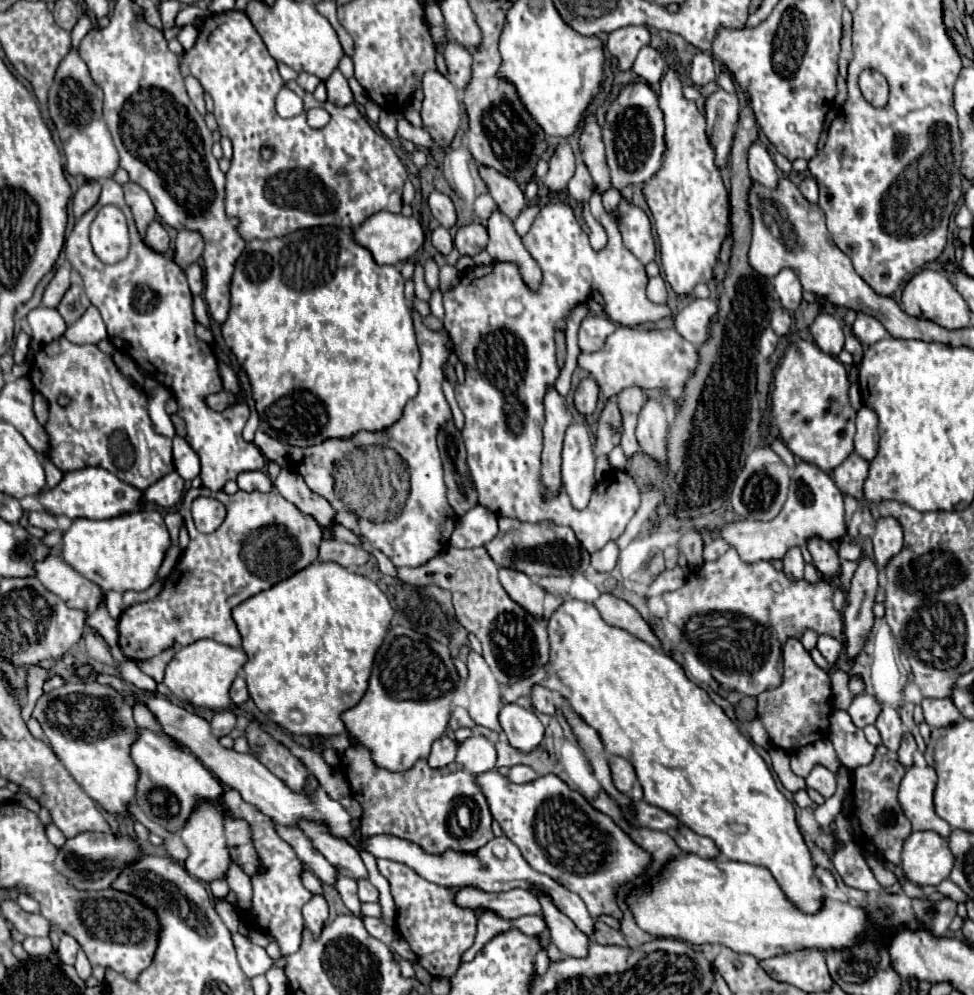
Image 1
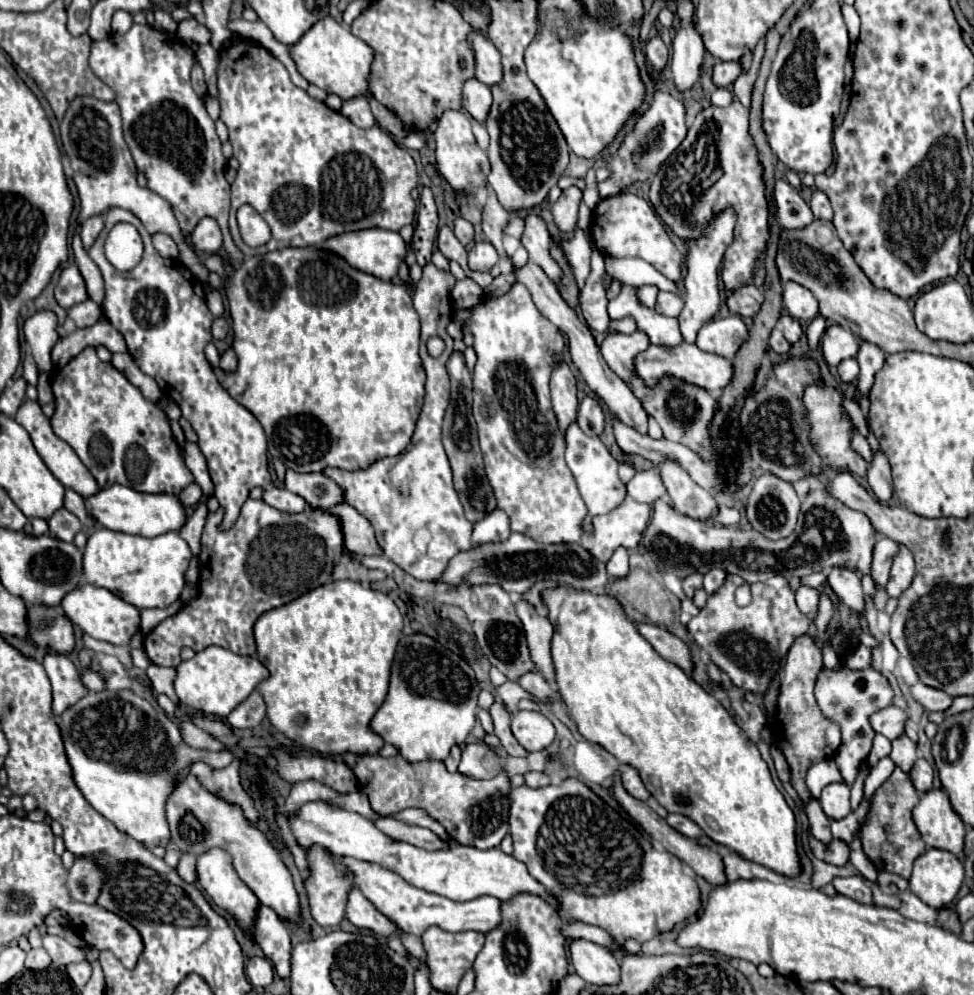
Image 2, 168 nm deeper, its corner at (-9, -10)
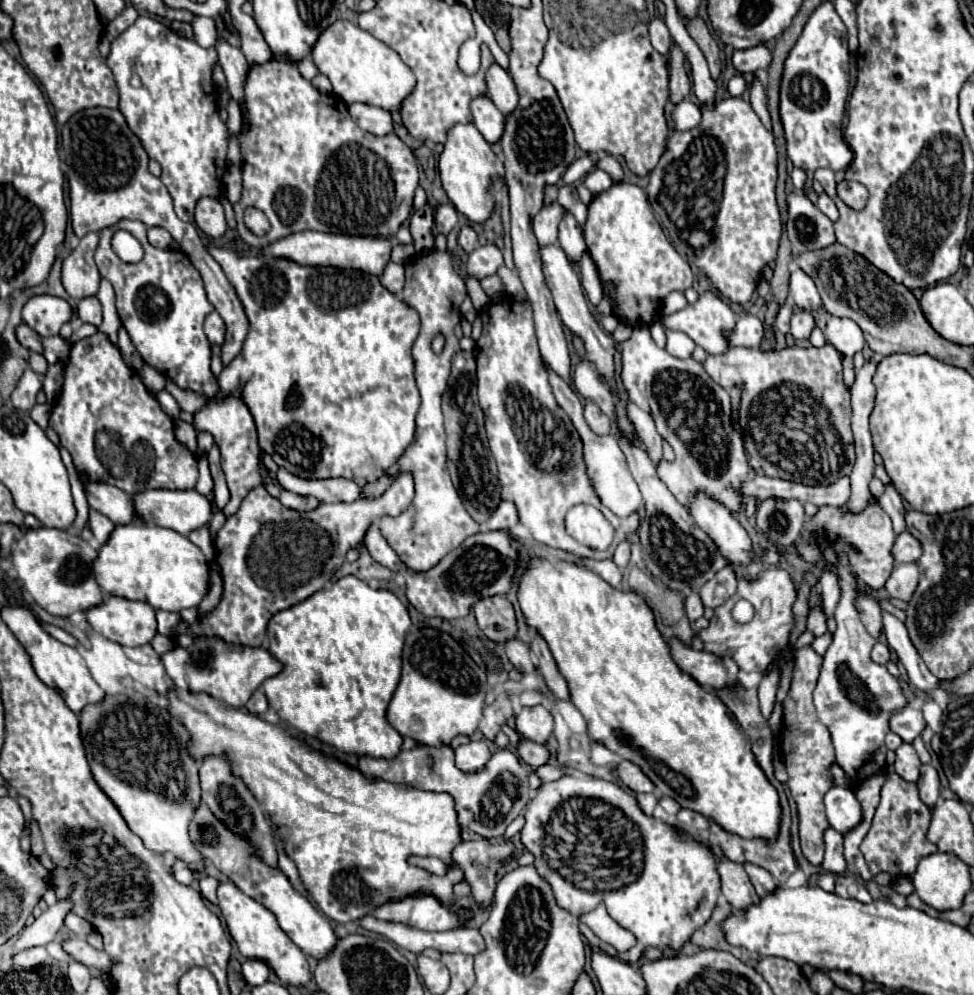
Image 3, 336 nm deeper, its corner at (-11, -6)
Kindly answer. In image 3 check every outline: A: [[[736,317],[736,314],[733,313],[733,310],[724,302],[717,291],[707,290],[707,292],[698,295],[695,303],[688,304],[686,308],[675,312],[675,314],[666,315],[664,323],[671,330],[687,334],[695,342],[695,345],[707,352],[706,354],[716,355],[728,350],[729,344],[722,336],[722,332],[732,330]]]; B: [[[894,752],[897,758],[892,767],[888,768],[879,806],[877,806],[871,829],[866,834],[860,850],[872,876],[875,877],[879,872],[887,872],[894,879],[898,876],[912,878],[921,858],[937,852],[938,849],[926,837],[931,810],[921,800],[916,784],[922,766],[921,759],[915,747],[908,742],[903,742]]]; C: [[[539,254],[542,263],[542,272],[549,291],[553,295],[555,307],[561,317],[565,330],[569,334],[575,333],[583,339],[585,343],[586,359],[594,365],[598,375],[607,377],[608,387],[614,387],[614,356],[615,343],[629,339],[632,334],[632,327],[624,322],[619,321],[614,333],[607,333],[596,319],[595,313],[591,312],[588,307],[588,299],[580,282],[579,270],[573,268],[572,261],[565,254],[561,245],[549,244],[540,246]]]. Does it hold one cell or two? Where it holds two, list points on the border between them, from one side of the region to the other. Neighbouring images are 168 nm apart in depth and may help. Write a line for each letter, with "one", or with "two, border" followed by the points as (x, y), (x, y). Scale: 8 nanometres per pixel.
A: one
B: two, border (891, 768), (903, 778), (915, 782)
C: one

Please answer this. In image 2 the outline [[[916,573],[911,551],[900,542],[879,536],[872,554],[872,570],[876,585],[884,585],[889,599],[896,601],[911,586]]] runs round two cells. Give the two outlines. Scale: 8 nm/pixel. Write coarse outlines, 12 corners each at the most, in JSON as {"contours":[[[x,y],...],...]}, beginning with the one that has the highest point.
{"contours":[[[879,536],[870,574],[887,584],[900,542]],[[906,546],[893,559],[884,585],[896,601],[911,586],[915,559]]]}

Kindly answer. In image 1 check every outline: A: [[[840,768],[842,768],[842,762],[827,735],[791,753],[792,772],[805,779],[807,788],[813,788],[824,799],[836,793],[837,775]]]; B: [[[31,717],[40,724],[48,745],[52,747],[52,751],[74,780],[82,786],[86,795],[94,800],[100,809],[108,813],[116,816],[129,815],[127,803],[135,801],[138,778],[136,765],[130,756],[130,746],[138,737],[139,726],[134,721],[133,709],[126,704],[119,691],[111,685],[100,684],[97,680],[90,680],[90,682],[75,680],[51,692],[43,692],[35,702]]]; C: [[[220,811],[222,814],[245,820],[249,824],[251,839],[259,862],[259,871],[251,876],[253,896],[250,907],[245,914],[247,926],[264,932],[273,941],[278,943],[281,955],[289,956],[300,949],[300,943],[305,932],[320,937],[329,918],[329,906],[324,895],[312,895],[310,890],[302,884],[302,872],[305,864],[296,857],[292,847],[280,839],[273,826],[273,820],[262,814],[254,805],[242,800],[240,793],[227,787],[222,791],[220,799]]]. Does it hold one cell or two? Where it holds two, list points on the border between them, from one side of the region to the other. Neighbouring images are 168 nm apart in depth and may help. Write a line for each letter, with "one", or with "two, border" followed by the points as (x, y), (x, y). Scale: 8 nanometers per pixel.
A: two, border (836, 775), (827, 767), (817, 764), (805, 778)
B: one
C: two, border (312, 895), (300, 911), (302, 925), (306, 931)

